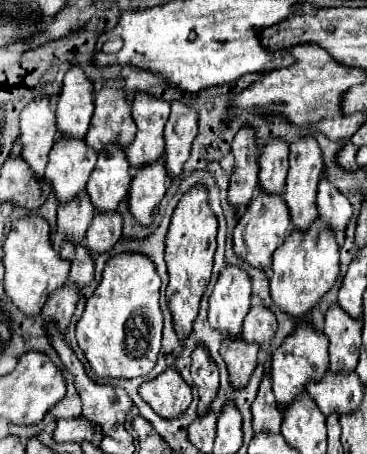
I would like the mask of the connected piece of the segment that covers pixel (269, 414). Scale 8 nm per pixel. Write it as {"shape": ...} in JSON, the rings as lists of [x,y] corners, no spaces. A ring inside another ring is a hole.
{"shape":[[[264,372],[264,378],[258,388],[258,396],[252,404],[254,414],[254,432],[280,432],[282,408],[276,408],[276,398],[272,392],[272,376]]]}

